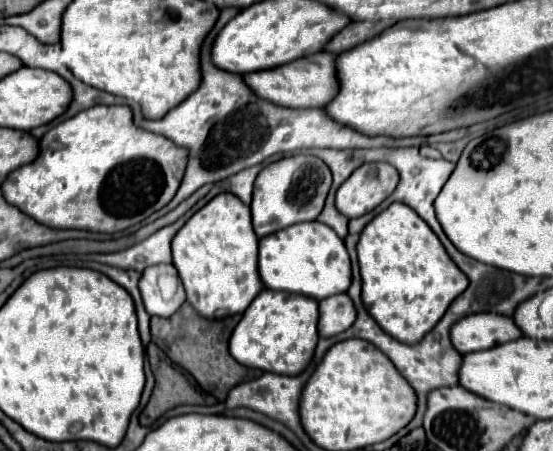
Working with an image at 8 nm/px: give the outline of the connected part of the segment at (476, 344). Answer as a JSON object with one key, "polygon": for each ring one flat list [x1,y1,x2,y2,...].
{"polygon":[[493,312,465,316,451,328,451,342,461,354,487,350,521,336,523,332,519,326,515,326,515,320,511,316]]}

